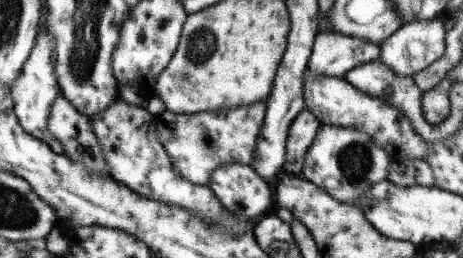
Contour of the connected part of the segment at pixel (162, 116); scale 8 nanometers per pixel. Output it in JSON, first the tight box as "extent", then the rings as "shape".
{"extent":[156,100,266,185],"shape":[[[262,100],[248,105],[188,114],[176,114],[166,109],[158,114],[156,130],[176,172],[195,185],[209,185],[210,175],[218,165],[249,165],[254,162],[256,141],[265,123],[266,108]]]}

